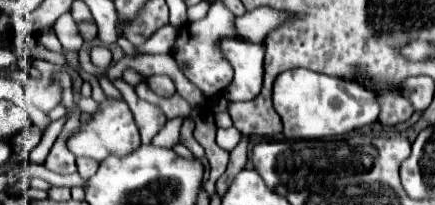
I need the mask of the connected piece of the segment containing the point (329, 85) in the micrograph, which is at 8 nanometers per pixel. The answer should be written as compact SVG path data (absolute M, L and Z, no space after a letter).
M295 68L279 74L273 86L273 104L283 120L286 140L317 140L341 136L361 126L373 124L379 114L379 104L373 92L357 82L323 76L307 68Z

